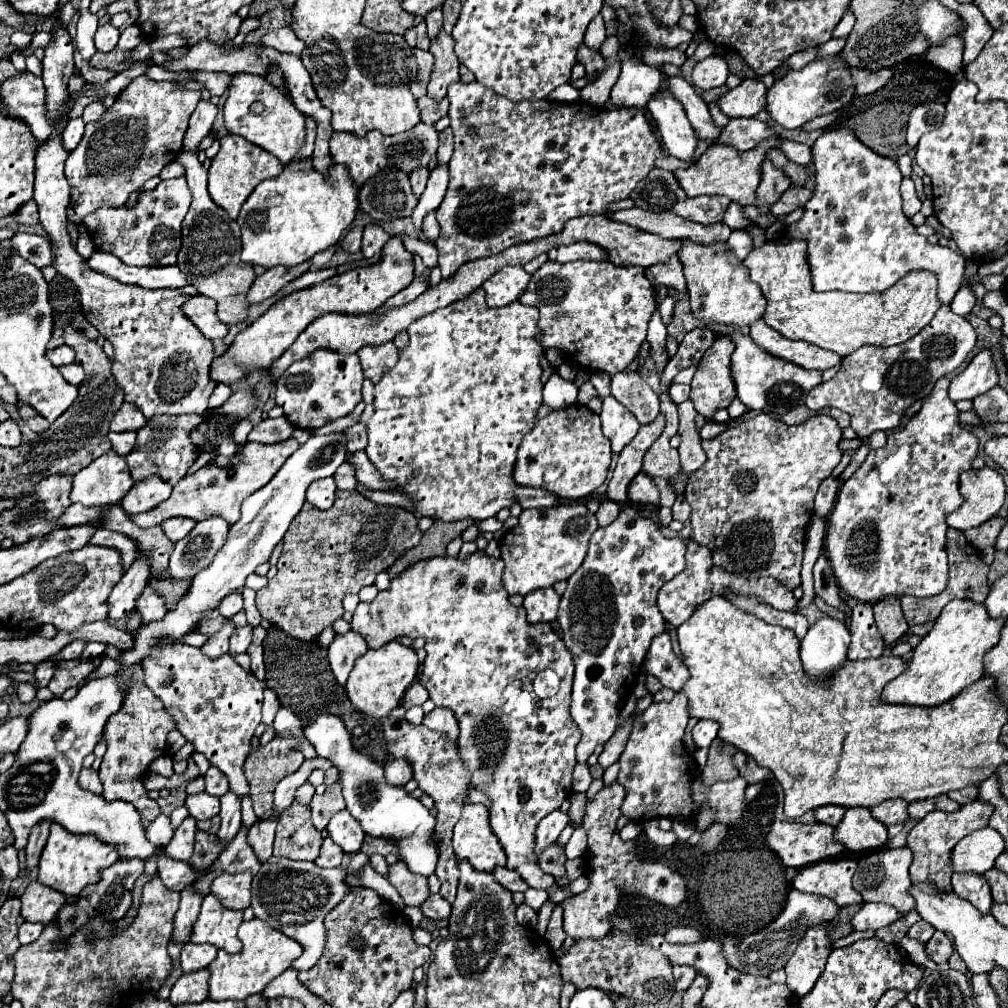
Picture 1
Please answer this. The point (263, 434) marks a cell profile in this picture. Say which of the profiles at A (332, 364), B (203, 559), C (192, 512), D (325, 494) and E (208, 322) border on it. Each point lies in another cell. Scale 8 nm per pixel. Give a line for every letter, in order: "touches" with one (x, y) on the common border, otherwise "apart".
A: touches (288, 420)
B: apart
C: touches (270, 443)
D: apart
E: apart

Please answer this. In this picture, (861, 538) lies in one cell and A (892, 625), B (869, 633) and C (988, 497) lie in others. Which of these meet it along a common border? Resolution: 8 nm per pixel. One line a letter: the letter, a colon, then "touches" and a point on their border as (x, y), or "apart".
A: touches (885, 598)
B: touches (865, 603)
C: touches (960, 494)

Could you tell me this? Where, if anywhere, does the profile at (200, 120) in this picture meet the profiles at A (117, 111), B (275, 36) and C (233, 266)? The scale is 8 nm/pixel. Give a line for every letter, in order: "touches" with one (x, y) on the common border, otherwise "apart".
A: touches (188, 123)
B: apart
C: touches (189, 152)

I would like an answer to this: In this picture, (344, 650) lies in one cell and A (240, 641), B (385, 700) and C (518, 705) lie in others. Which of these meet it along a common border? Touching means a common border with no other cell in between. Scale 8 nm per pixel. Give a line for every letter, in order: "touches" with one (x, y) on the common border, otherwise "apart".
A: apart
B: touches (353, 666)
C: touches (362, 636)

